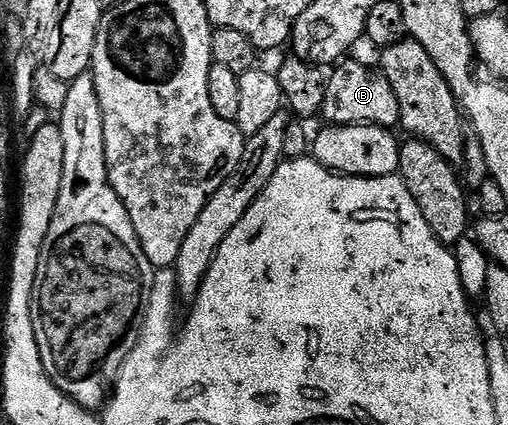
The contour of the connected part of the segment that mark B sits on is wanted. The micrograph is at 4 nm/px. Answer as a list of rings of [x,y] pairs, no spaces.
[[[343,61],[326,80],[325,101],[321,112],[322,122],[327,125],[344,127],[354,123],[368,123],[388,129],[399,127],[397,97],[393,94],[393,85],[383,76],[382,70],[374,66],[366,67],[363,63]]]

